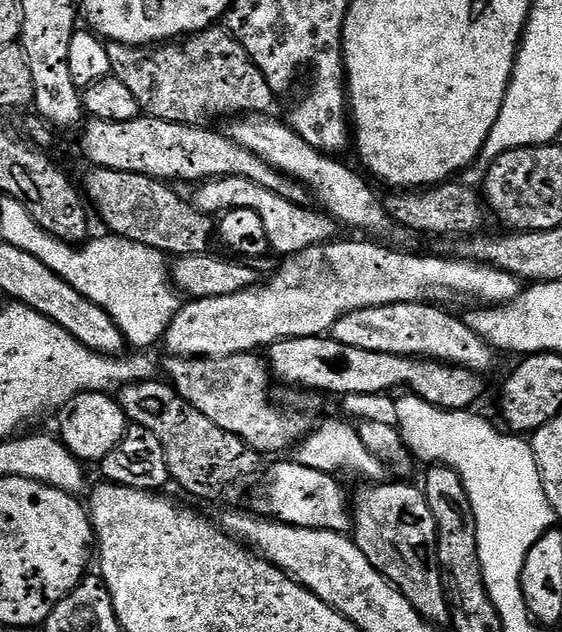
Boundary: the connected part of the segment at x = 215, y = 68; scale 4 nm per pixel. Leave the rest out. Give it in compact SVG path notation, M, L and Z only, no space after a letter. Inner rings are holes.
M213 26L205 32L195 32L192 36L165 43L163 46L137 46L134 44L108 44L110 54L111 75L123 82L138 98L141 113L166 122L194 125L207 125L210 121L222 116L230 118L264 118L276 108L277 93L270 90L266 78L262 78L262 70L254 66L250 54L224 26Z

